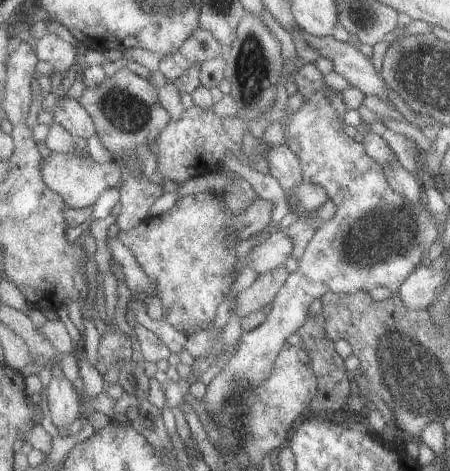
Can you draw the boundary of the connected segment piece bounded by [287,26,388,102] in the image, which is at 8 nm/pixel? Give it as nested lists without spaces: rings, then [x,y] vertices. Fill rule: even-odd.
[[[294,26],[287,30],[290,35],[300,34],[310,48],[314,48],[318,55],[328,58],[334,63],[334,73],[345,78],[353,87],[367,95],[376,95],[386,101],[386,82],[374,69],[372,59],[366,57],[360,50],[349,42],[339,42],[332,35],[313,36]]]

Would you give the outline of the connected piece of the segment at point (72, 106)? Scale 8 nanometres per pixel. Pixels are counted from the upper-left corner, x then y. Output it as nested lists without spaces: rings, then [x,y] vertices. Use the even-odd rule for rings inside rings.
[[[67,96],[58,97],[52,109],[54,111],[54,122],[70,132],[72,137],[89,139],[95,134],[92,118],[77,100]]]

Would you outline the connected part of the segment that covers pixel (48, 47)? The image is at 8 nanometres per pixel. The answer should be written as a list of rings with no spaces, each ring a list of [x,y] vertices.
[[[52,30],[37,40],[35,54],[39,60],[51,63],[56,72],[64,74],[74,65],[78,52],[76,47]]]

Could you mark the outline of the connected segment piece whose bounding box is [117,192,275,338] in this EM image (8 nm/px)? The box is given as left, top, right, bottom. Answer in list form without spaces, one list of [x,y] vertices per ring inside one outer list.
[[[202,192],[179,197],[168,212],[156,217],[150,216],[136,227],[120,231],[117,238],[132,252],[146,276],[156,284],[154,296],[162,302],[163,318],[187,338],[215,320],[220,304],[226,300],[236,280],[234,274],[234,264],[237,260],[236,246],[251,235],[267,231],[267,227],[272,224],[274,207],[274,202],[258,198],[248,208],[244,208],[244,212],[233,215],[232,212],[220,212],[222,202],[218,194]]]

